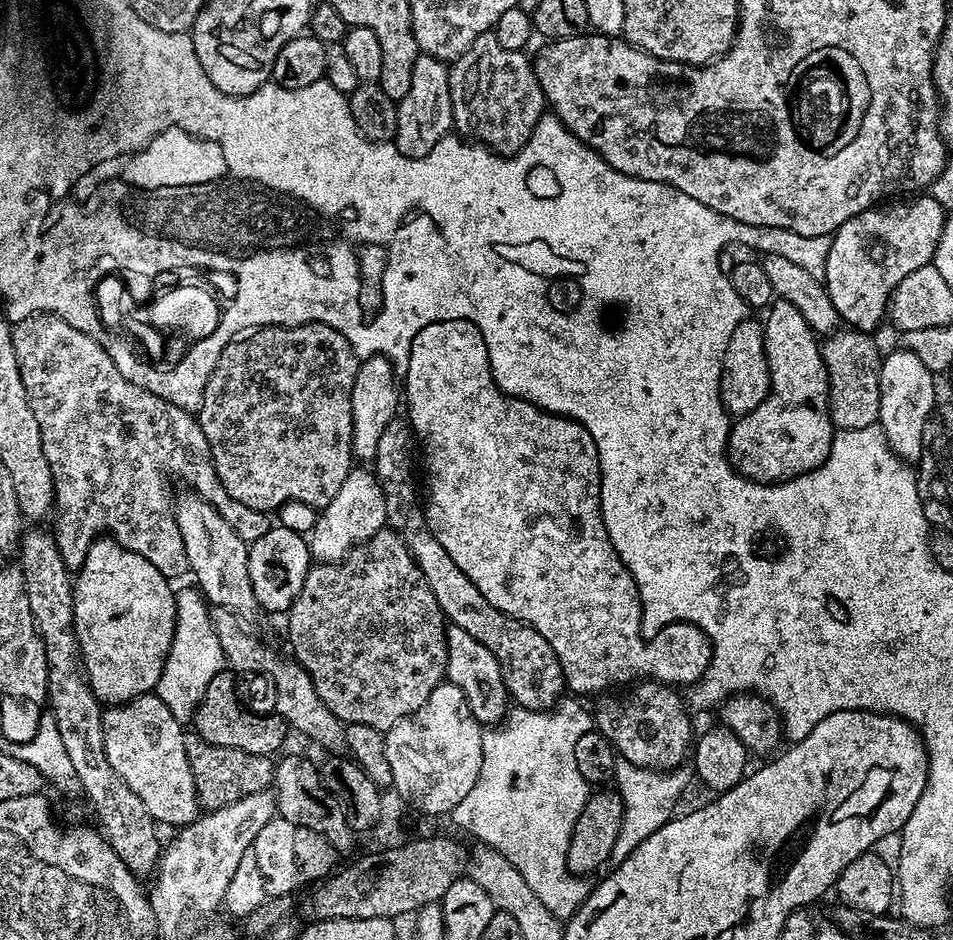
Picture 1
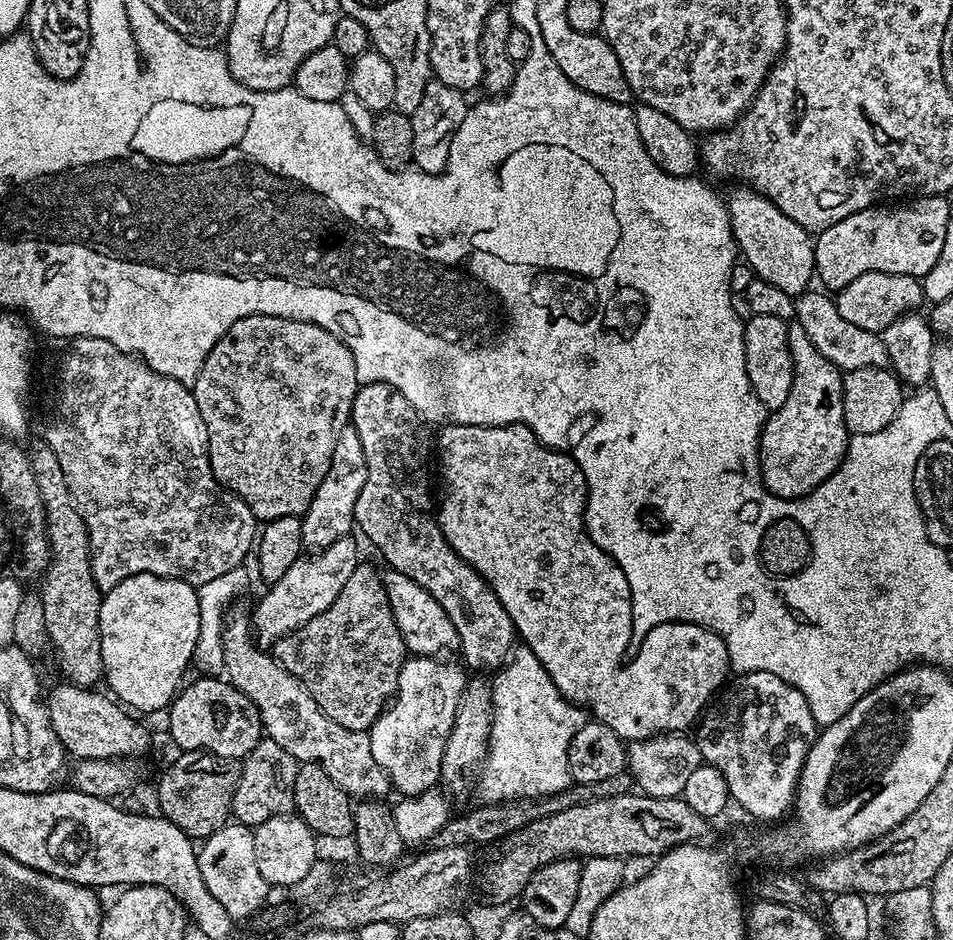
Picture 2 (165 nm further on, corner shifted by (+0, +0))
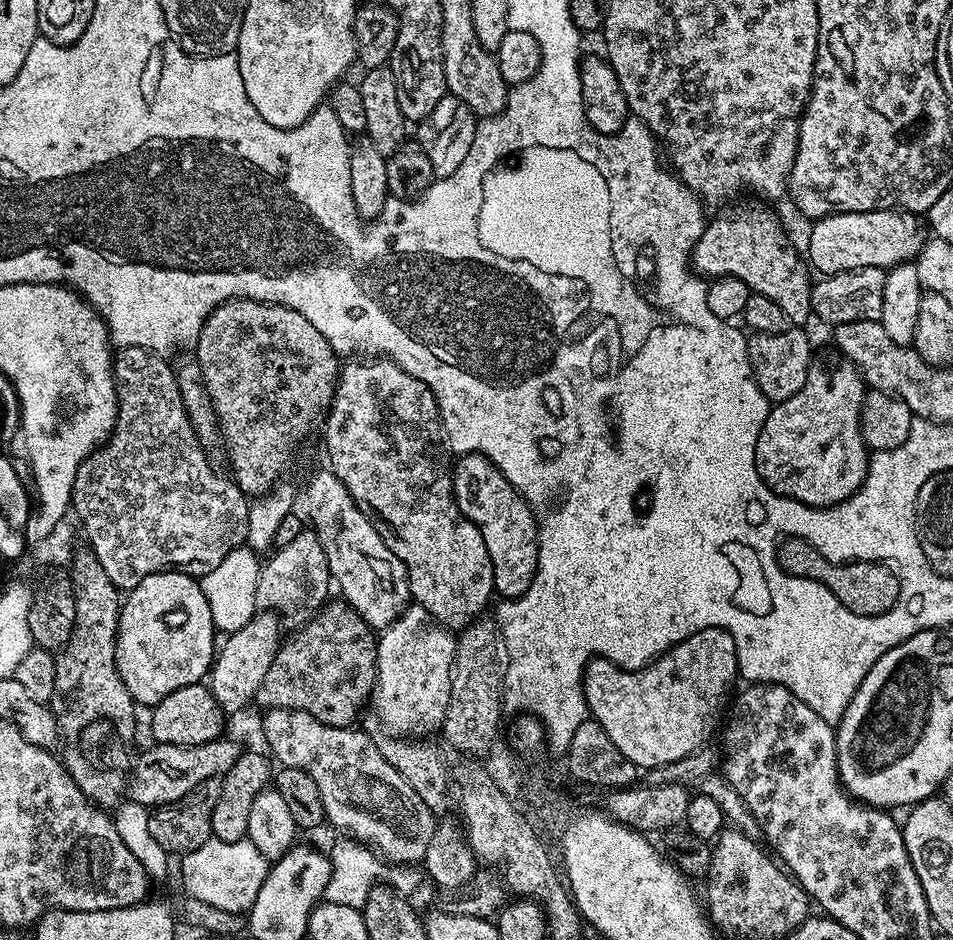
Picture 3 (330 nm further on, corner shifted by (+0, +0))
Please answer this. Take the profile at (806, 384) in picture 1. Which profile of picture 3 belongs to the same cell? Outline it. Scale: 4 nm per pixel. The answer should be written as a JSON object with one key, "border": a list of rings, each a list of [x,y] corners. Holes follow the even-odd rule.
{"border":[[[831,351],[824,360],[813,359],[806,386],[794,398],[779,401],[769,411],[756,443],[756,469],[765,486],[777,496],[789,496],[811,508],[841,504],[868,477],[870,449],[860,429],[864,377],[839,351]]]}

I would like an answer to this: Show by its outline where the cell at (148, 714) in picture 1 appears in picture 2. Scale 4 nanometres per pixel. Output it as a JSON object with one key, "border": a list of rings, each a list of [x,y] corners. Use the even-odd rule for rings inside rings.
{"border":[[[60,682],[49,696],[47,693],[48,717],[54,734],[58,734],[65,753],[76,760],[137,758],[148,748],[147,730],[135,720],[137,717],[125,705],[101,692]]]}

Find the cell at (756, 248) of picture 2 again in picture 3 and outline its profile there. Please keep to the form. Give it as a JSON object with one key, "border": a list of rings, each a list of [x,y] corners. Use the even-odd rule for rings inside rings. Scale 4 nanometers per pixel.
{"border":[[[748,208],[712,219],[705,225],[702,237],[690,253],[690,264],[697,275],[716,279],[736,277],[746,282],[751,293],[762,294],[778,303],[786,313],[789,325],[805,327],[812,315],[812,285],[809,267],[790,244],[779,220],[768,210]]]}

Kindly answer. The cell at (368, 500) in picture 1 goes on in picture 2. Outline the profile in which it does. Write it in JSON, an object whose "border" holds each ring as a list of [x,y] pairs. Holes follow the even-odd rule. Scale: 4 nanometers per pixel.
{"border":[[[345,538],[334,542],[330,546],[319,549],[307,560],[296,560],[286,570],[286,574],[274,585],[267,589],[268,593],[256,604],[256,613],[250,616],[250,623],[254,629],[254,636],[261,645],[272,646],[282,636],[289,636],[294,630],[301,628],[310,618],[322,614],[342,594],[342,586],[350,582],[350,574],[354,574],[362,556],[356,549],[352,538]]]}

